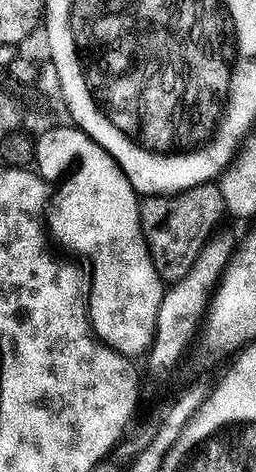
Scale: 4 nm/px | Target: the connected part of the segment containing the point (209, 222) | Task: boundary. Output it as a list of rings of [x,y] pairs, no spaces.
[[[217,182],[191,186],[182,192],[170,192],[164,196],[147,196],[140,201],[139,215],[141,218],[141,232],[145,236],[145,244],[149,254],[155,262],[155,270],[161,275],[162,281],[172,282],[183,278],[187,270],[191,270],[191,262],[199,258],[199,250],[203,250],[209,237],[218,229],[221,216],[226,215],[221,185]]]

